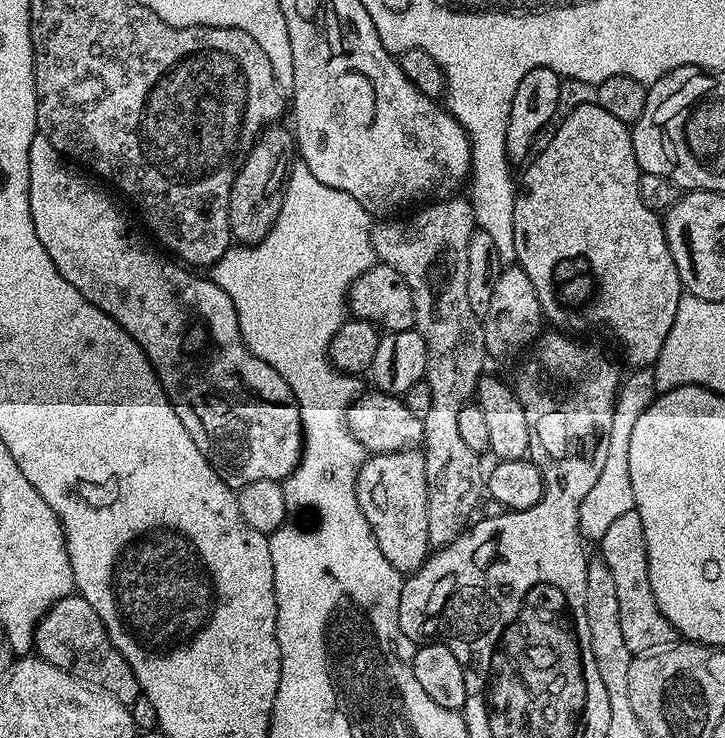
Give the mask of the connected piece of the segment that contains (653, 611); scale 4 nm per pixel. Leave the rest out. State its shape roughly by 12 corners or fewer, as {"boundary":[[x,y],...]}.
{"boundary":[[635,510],[598,542],[614,574],[622,638],[633,656],[677,643],[650,590]]}

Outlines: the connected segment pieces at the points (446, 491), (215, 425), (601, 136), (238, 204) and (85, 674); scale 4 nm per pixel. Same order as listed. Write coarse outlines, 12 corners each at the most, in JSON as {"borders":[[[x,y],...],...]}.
{"borders":[[[471,199],[372,228],[406,278],[434,403],[423,420],[428,543],[486,496],[458,414],[486,372],[466,298]],[[32,139],[62,278],[142,346],[234,490],[304,450],[284,373],[211,278],[159,256]],[[629,125],[531,157],[515,263],[543,319],[655,365],[682,285]],[[291,131],[255,137],[230,186],[237,245],[262,242],[286,194]],[[79,594],[38,622],[34,652],[131,706],[142,694]]]}

